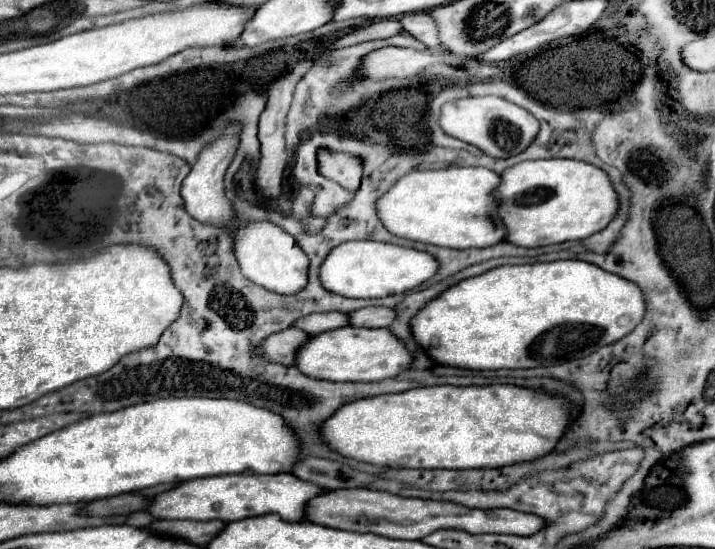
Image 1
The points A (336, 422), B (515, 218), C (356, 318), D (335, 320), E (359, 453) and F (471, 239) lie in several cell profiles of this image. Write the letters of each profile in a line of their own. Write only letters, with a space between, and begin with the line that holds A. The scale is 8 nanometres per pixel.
A E
B
C
D
F

